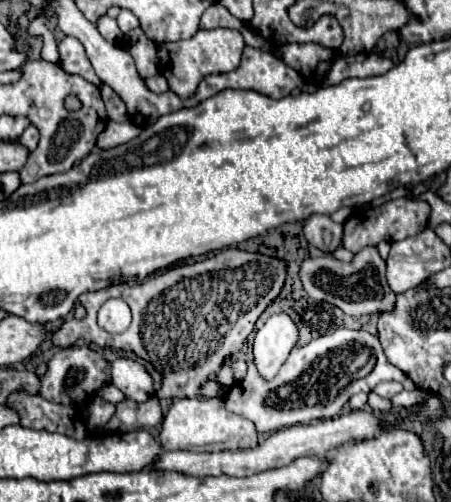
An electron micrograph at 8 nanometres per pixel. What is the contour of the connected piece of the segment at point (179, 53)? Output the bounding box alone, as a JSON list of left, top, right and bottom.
[159,28,245,98]

